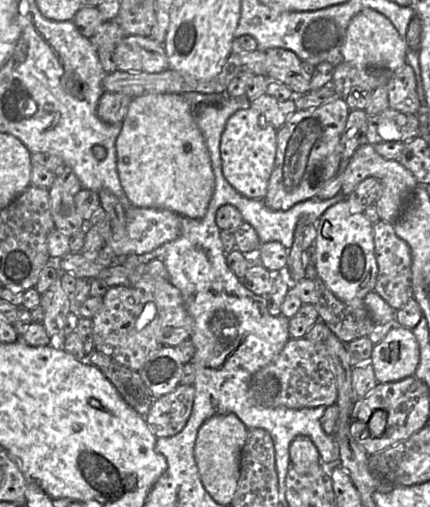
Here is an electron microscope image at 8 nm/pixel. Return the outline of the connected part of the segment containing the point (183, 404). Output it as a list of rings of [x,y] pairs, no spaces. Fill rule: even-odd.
[[[180,385],[154,400],[147,416],[147,426],[158,437],[173,436],[185,426],[193,408],[195,388],[193,385]]]

